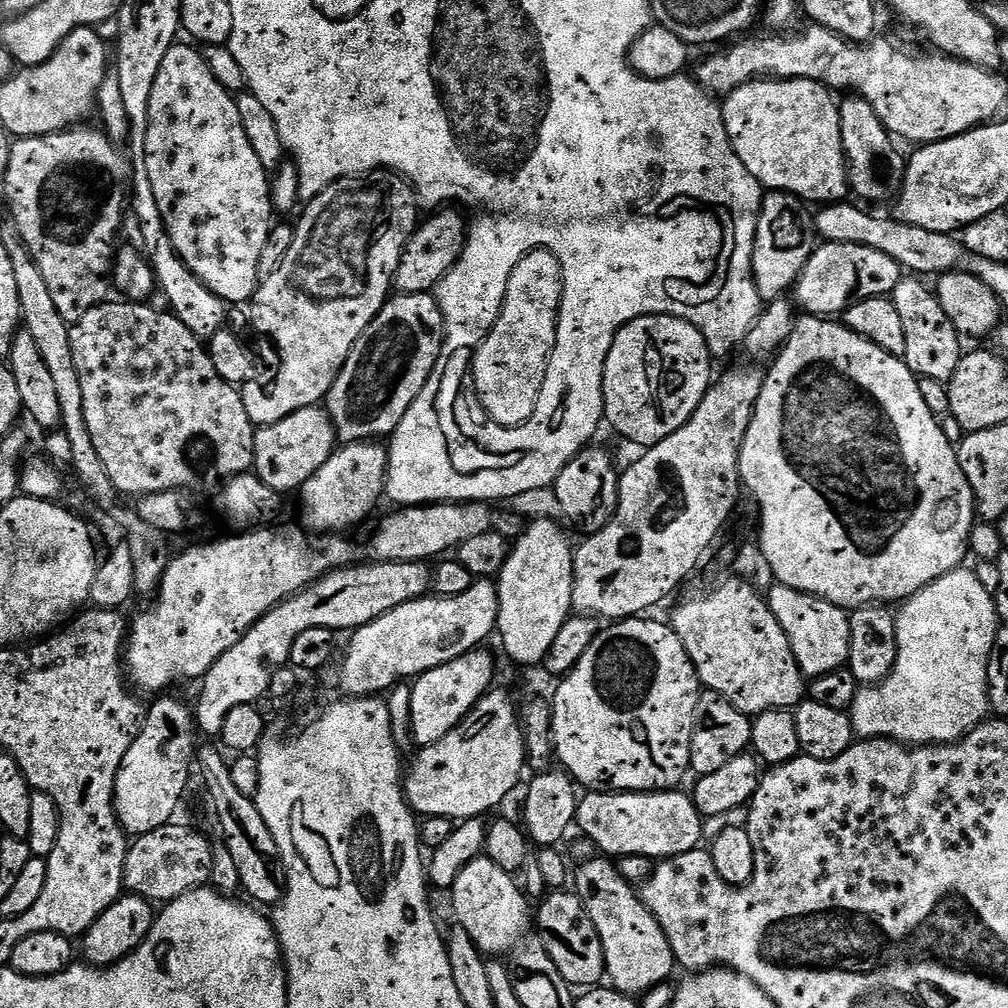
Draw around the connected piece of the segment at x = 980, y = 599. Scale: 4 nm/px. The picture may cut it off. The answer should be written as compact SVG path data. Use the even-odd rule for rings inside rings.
M961 566L918 590L899 605L895 613L898 658L894 670L881 684L861 687L850 709L857 737L896 740L899 744L955 744L983 724L990 712L988 659L994 646L998 621L993 593L978 582L975 571Z

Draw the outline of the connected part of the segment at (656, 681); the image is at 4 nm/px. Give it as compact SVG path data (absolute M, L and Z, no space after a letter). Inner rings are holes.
M629 618L609 623L601 627L600 632L590 642L586 654L578 658L578 662L568 671L568 675L559 681L556 688L556 697L551 697L552 706L552 741L556 747L555 759L559 767L567 772L581 789L588 792L666 792L681 787L684 775L689 775L692 763L690 762L690 742L694 734L696 721L696 707L700 701L702 685L698 674L694 670L694 662L690 662L690 654L686 654L686 646L672 629L671 623L652 618Z

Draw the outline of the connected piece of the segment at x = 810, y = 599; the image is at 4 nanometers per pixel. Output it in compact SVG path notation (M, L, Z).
M773 583L771 587L766 592L768 605L778 620L778 626L782 626L790 642L790 650L794 650L794 658L805 677L815 678L845 667L850 654L849 613L837 604L799 592L785 584Z

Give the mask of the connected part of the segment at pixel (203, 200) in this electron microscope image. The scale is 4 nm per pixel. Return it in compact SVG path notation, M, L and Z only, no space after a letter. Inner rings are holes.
M183 42L173 44L172 49L166 54L166 58L162 58L162 70L158 70L158 78L154 78L154 90L150 90L150 122L144 147L146 154L144 165L146 166L146 174L150 174L150 190L154 190L154 199L158 202L158 210L162 212L162 222L166 226L170 242L174 244L174 250L180 255L184 265L209 290L218 294L218 298L222 298L225 304L244 306L251 301L252 295L260 287L262 277L258 270L258 258L262 258L262 246L266 246L266 238L274 223L270 174L264 169L262 162L258 162L254 149L250 146L250 138L246 138L246 130L242 130L242 118L238 118L238 106L233 93L226 91L218 83L214 74L210 74L210 66L206 66L203 55L191 43L188 44L183 44Z

